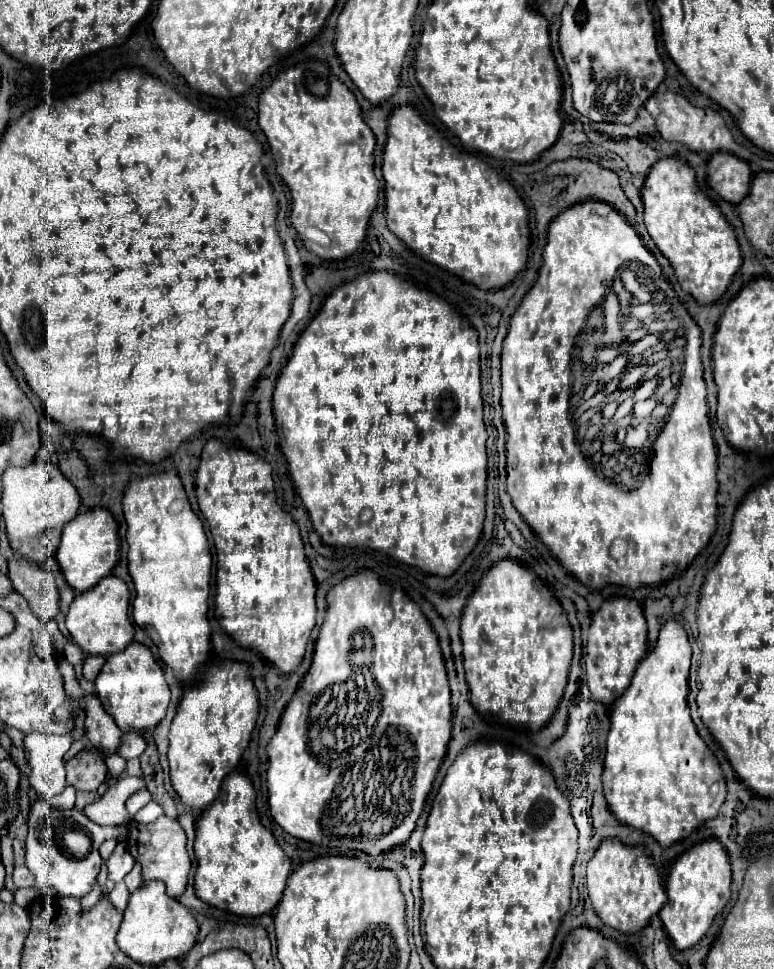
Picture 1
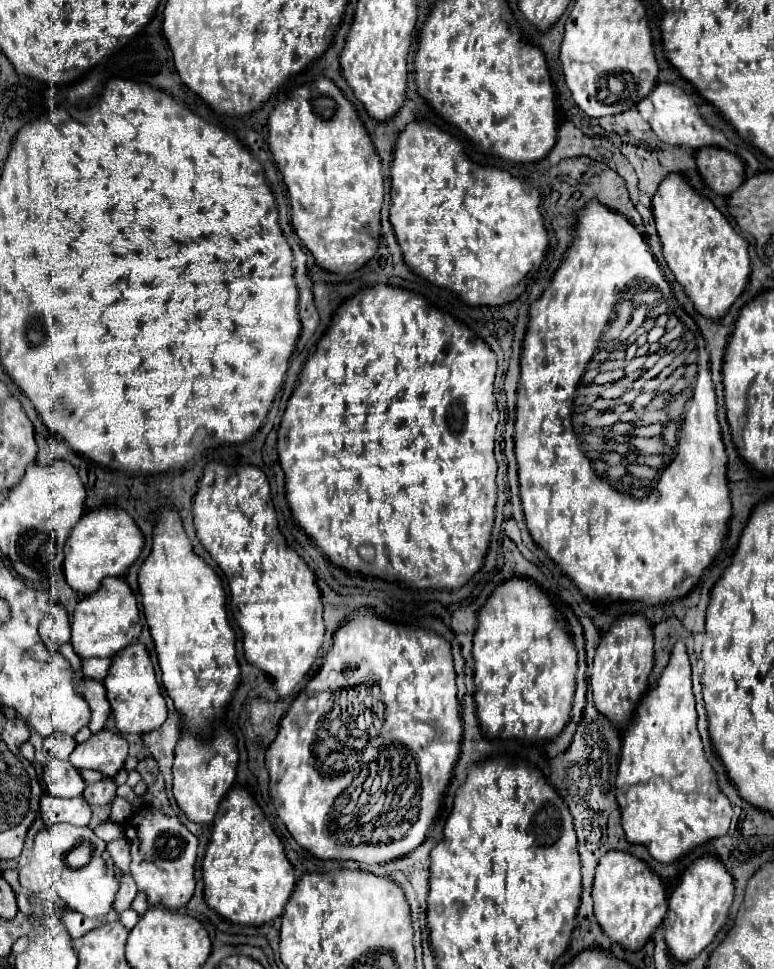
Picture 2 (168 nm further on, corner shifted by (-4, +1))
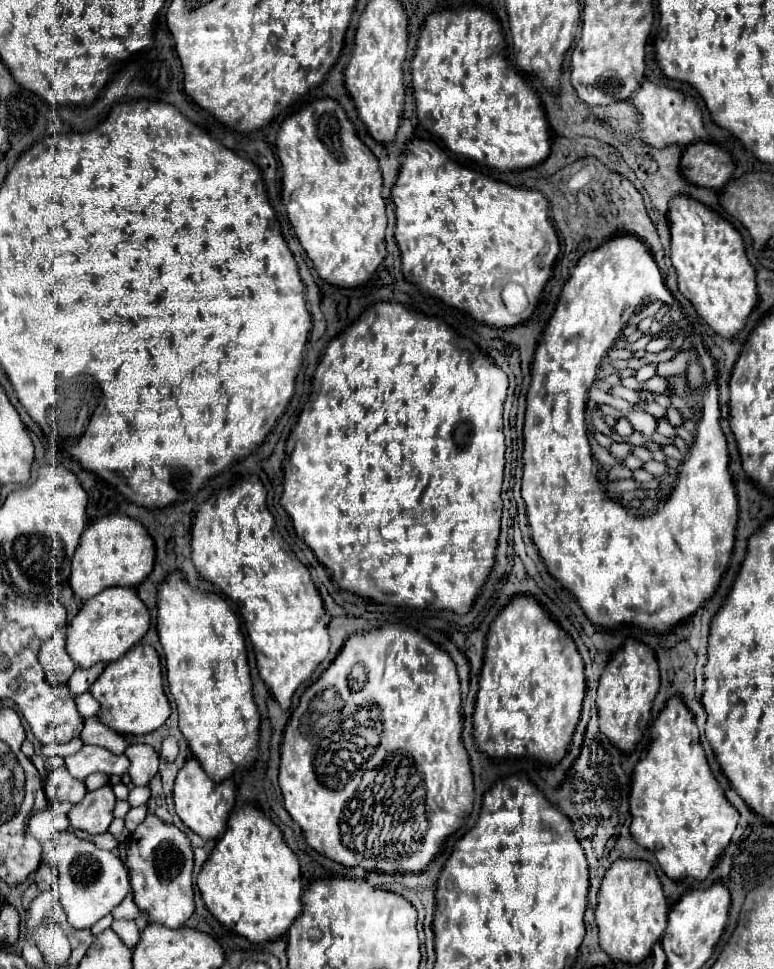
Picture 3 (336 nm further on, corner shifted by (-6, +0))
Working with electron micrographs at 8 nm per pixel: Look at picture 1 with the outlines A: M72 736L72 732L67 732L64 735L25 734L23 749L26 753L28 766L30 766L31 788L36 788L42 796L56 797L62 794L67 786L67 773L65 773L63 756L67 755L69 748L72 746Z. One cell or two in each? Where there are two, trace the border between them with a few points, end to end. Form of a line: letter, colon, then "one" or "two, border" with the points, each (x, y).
A: one

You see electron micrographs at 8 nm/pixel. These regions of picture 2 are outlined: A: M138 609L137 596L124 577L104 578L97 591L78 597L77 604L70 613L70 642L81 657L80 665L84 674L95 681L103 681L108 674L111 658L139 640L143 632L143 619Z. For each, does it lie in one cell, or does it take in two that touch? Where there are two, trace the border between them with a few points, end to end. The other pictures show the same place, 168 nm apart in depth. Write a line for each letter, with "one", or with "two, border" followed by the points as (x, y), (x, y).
A: two, border (110, 658), (91, 656), (81, 660)

